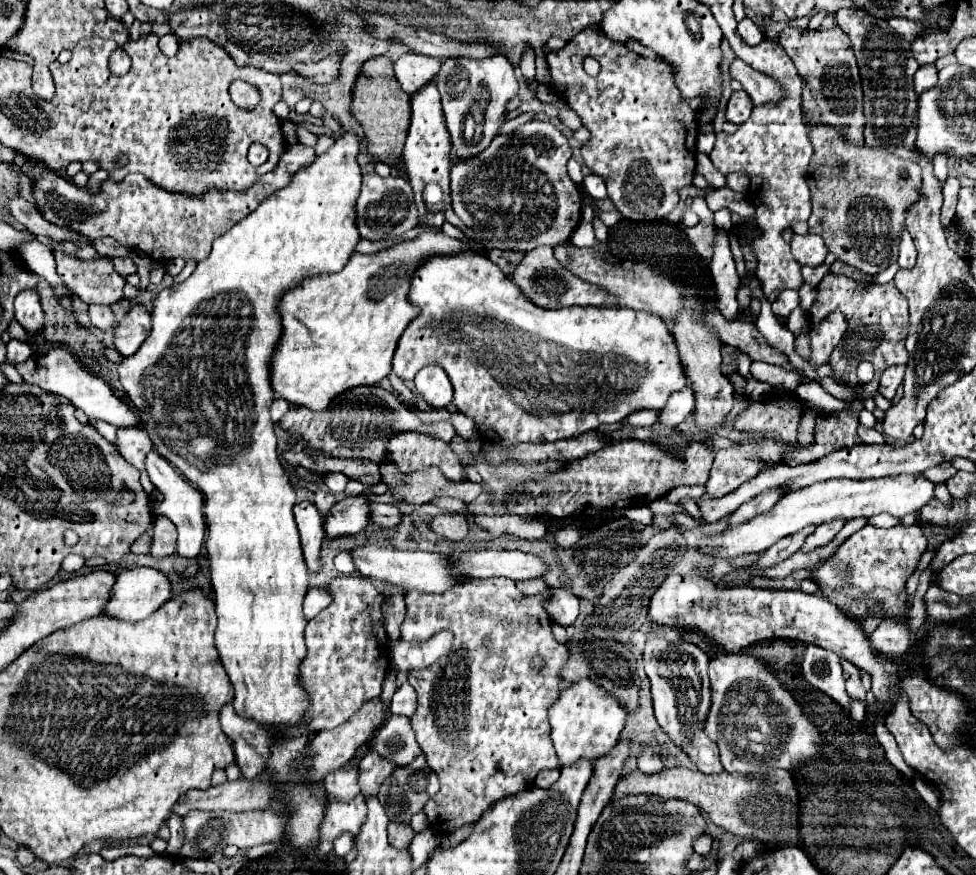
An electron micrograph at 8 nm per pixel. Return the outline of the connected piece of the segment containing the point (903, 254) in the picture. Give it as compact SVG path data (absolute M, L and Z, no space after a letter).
M903 231L901 235L901 247L899 247L899 267L901 269L913 269L915 267L915 261L917 261L917 251L915 251L915 245L913 245L913 239L907 231Z

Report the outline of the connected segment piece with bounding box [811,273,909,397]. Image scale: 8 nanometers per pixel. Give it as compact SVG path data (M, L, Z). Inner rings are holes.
M827 273L823 281L817 285L817 297L811 307L811 325L817 325L831 311L841 311L849 321L849 335L845 335L841 345L837 347L839 353L833 353L833 365L835 365L833 369L837 371L837 375L841 375L847 381L847 385L859 389L863 397L871 397L873 391L879 389L879 377L887 367L895 363L901 363L901 365L907 363L907 351L905 351L905 335L909 325L907 299L891 283L863 285L849 277ZM859 327L867 329L867 333L855 333ZM861 361L869 361L873 365L875 377L867 385L857 387L855 369Z

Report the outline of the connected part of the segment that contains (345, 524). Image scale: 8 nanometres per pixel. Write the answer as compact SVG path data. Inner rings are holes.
M345 497L337 501L325 517L325 537L337 539L345 535L357 535L371 523L367 497Z

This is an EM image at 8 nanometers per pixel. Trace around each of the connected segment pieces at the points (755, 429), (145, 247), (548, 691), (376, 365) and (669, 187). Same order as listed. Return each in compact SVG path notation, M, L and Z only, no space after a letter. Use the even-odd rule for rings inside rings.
M785 395L777 401L755 399L751 401L749 409L735 419L735 429L749 435L781 437L789 443L795 443L801 413L805 409L805 403L795 401L791 395ZM787 403L791 407L787 407Z
M301 143L287 145L285 155L281 155L277 167L253 183L253 187L245 191L209 189L205 195L173 195L173 191L161 191L161 187L153 187L153 183L149 183L149 179L145 179L141 173L129 173L121 181L105 179L101 181L101 189L91 193L89 187L77 187L69 183L41 163L27 159L27 165L33 173L33 197L37 201L37 209L49 223L69 225L73 231L89 239L113 237L119 245L161 263L169 263L177 257L199 263L207 259L211 243L219 235L227 233L235 223L247 217L271 193L287 187L291 177L301 167L313 163L313 159L313 147Z
M493 577L487 581L467 581L445 593L409 591L405 595L407 617L401 625L403 641L427 641L441 629L449 629L455 637L449 657L439 657L429 667L407 673L419 701L415 715L411 717L411 725L429 767L441 783L437 795L433 795L423 809L431 827L439 833L451 833L461 825L475 823L495 801L529 789L539 771L559 767L555 747L549 737L551 727L547 711L559 697L559 669L565 665L569 653L565 645L559 645L553 639L551 621L543 609L543 601L551 591L553 589L547 589L541 595L521 595L513 580ZM533 655L541 655L547 661L543 671L531 669Z
M423 231L413 241L373 255L353 253L339 273L301 281L279 303L283 333L269 365L273 399L325 411L339 393L359 385L371 387L385 379L391 371L395 345L417 315L417 307L407 301L411 273L427 255L451 255L467 249L445 233Z
M599 25L595 27L589 27L585 31L581 31L581 35L575 35L565 49L561 51L551 51L547 53L547 61L549 61L549 73L551 73L551 79L553 79L553 91L557 91L559 95L563 95L567 99L567 103L571 105L571 109L581 117L583 125L591 131L591 141L581 149L583 153L583 159L585 159L585 165L591 169L591 173L595 175L601 175L607 183L607 193L609 193L609 199L615 203L617 211L627 217L627 219L633 219L633 221L657 221L657 219L663 219L665 215L669 215L677 203L679 203L679 189L681 187L687 187L691 185L693 181L693 175L695 175L695 137L697 137L697 131L699 131L699 125L697 125L697 109L701 105L701 99L683 99L679 89L675 87L675 81L673 81L673 69L661 61L661 59L645 59L645 57L639 57L637 53L633 53L631 49L627 49L625 45L621 43L613 43L601 29ZM585 57L593 57L599 61L601 65L601 71L597 77L591 77L585 73L583 69L583 59Z

